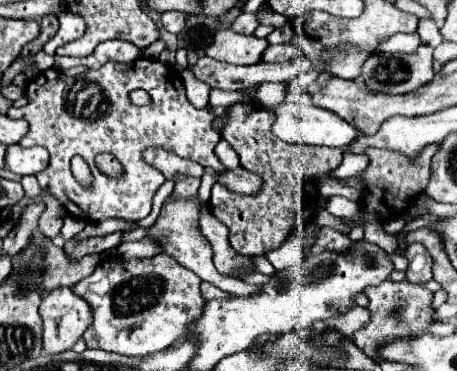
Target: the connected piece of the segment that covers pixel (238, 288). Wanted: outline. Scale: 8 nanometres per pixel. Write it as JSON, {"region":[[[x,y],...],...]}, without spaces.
{"region":[[[200,199],[194,201],[166,201],[162,207],[162,213],[158,217],[158,221],[154,223],[154,227],[150,229],[150,237],[162,239],[164,245],[164,253],[172,255],[174,259],[178,259],[184,267],[188,267],[190,271],[194,271],[198,277],[202,277],[204,281],[216,285],[218,289],[226,291],[226,293],[234,293],[234,295],[250,295],[250,291],[256,291],[256,285],[248,285],[236,277],[226,277],[220,275],[212,263],[212,247],[206,243],[206,239],[198,233],[194,235],[194,231],[198,229],[198,211],[200,211]]]}

